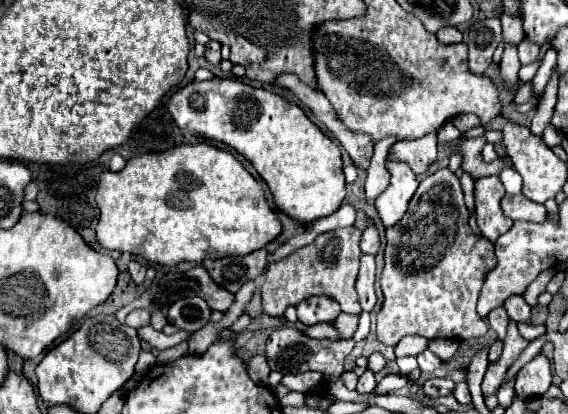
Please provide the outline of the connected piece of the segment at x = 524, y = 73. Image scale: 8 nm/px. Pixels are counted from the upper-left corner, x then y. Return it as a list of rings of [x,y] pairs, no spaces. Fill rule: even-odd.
[[[545,43],[544,45],[541,45],[541,53],[539,53],[539,57],[536,61],[521,67],[518,73],[520,81],[522,81],[523,83],[526,83],[533,79],[542,62],[542,59],[545,55],[545,51],[547,51],[550,48],[550,46],[548,45],[550,44]]]

